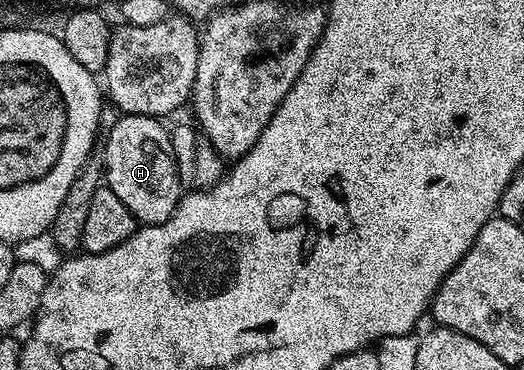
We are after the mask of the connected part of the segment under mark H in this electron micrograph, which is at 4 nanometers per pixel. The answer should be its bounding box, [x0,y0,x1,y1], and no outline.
[104,115,183,225]

